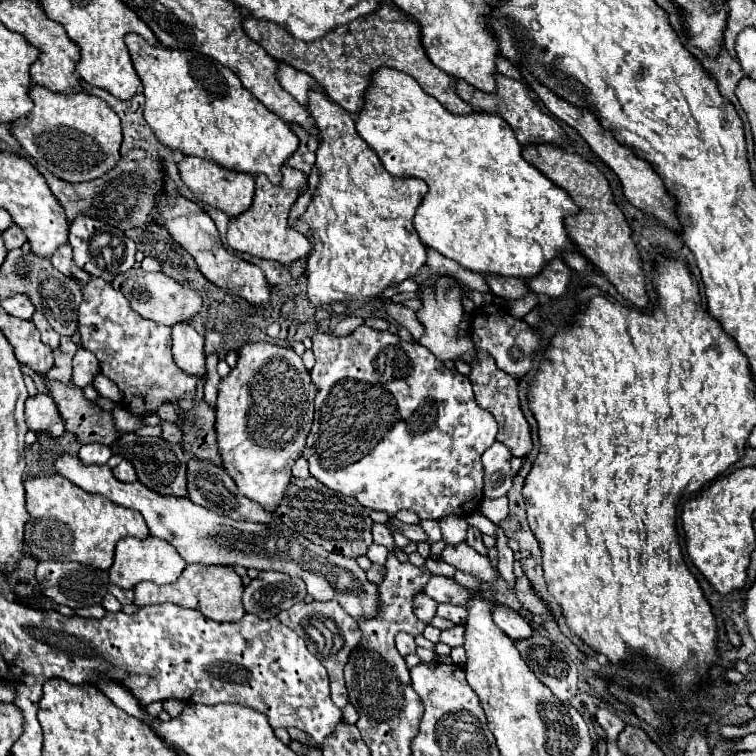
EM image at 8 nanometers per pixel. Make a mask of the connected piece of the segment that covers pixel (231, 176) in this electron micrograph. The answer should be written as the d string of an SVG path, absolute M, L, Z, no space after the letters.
M186 156L184 160L180 160L178 170L180 170L182 182L192 190L192 194L200 202L204 202L216 210L222 210L230 218L244 214L254 200L254 176L228 172L228 170L222 170L220 166L216 166L214 162L206 162L206 160L194 158L194 156Z

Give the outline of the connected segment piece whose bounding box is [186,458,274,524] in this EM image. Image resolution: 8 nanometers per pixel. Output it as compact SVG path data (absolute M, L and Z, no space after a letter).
M192 458L188 460L188 498L194 504L200 504L212 512L230 516L234 520L248 520L248 522L260 522L260 524L270 524L274 516L270 516L270 512L266 512L262 506L258 506L256 502L244 498L242 494L238 494L238 488L234 484L234 480L226 474L226 470L210 460L198 460Z

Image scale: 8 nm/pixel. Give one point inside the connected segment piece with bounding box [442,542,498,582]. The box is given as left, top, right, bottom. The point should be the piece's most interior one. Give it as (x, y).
(462, 557)

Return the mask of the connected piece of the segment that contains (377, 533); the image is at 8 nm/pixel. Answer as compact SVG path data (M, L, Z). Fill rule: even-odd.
M374 524L372 526L372 532L374 532L374 542L376 544L382 544L386 546L388 550L392 550L396 544L394 544L394 538L392 538L392 532L384 526L384 524Z

